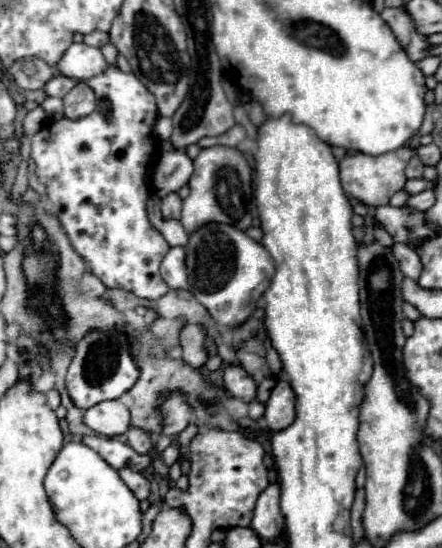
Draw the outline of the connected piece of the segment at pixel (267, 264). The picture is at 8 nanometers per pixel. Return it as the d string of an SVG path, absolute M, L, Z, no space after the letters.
M215 222L191 234L185 250L189 288L195 300L199 300L207 308L211 318L223 326L233 328L245 322L253 312L251 304L255 304L263 296L275 274L275 266L267 250L263 250L259 242L251 240L235 226Z

